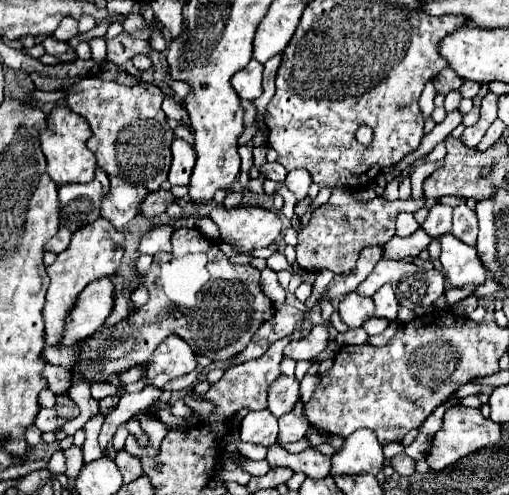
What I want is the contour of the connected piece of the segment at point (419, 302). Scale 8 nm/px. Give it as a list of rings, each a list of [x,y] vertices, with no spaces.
[[[383,260],[377,262],[375,270],[365,278],[365,282],[361,282],[361,286],[357,288],[357,294],[361,296],[373,296],[383,284],[391,284],[395,290],[395,296],[399,300],[401,306],[413,310],[417,306],[431,306],[437,298],[443,296],[445,292],[445,278],[439,270],[429,270],[429,272],[419,272],[415,264],[411,262],[403,262],[403,260]]]

